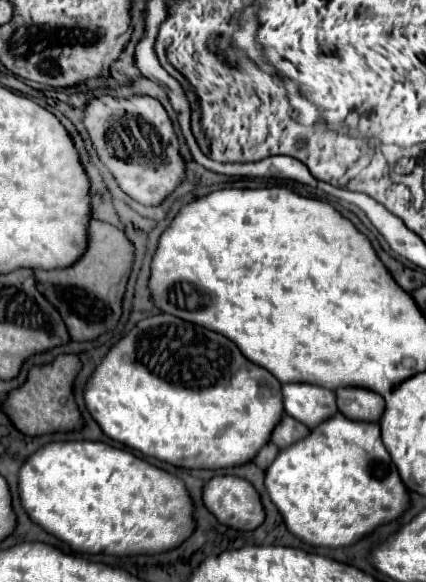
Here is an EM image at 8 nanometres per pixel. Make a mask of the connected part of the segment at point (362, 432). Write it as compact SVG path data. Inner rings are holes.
M341 413L311 429L309 437L281 449L277 459L265 471L265 487L271 501L279 507L287 529L301 541L315 547L349 547L373 533L377 527L399 519L409 509L407 489L397 467L391 465L391 457L381 441L379 425L351 421Z

